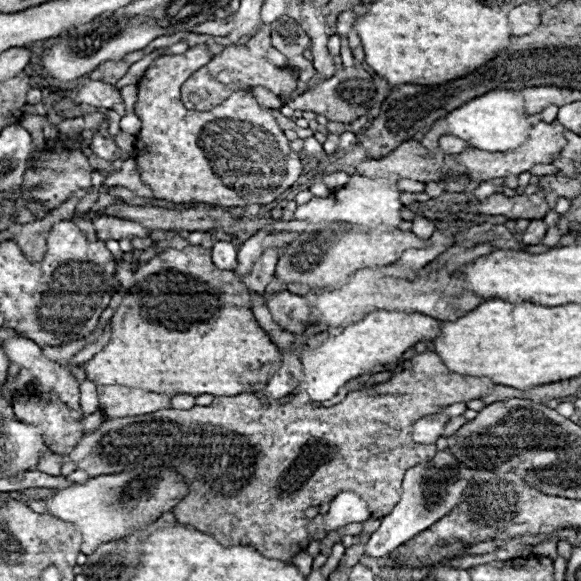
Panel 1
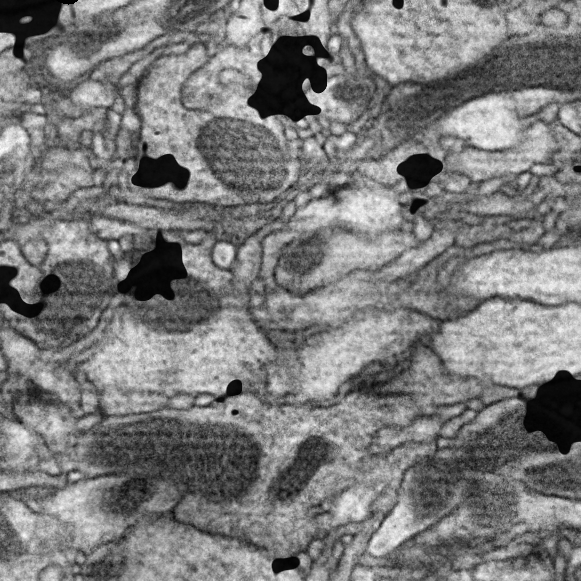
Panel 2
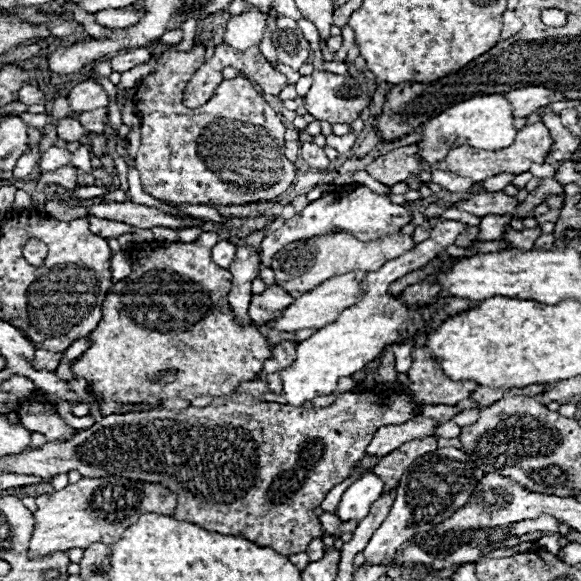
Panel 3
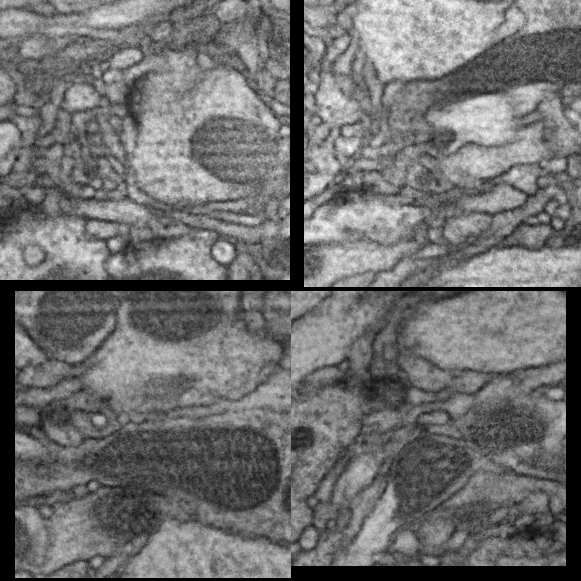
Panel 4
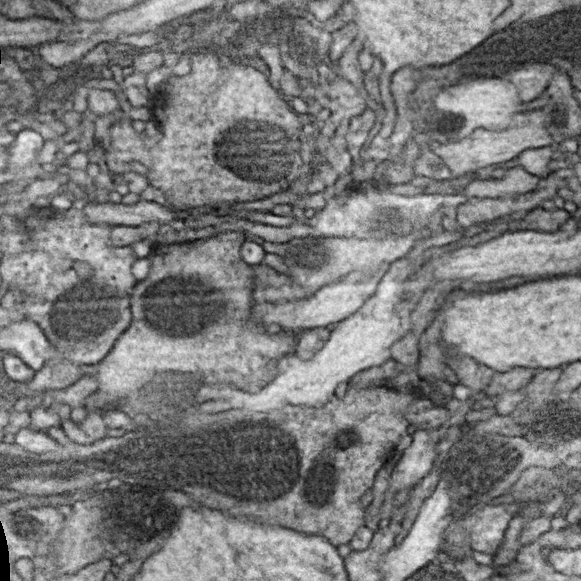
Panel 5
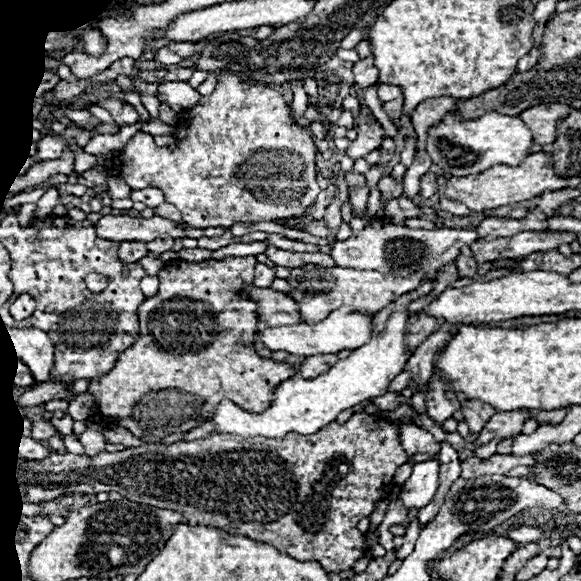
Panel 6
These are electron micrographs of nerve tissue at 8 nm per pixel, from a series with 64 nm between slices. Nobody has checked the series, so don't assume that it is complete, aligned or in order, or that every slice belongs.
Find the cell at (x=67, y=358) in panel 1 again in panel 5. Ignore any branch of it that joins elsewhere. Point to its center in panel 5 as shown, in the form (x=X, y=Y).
(x=56, y=375)

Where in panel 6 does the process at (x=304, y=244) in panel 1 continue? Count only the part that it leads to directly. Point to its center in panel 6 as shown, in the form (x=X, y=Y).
(x=320, y=291)

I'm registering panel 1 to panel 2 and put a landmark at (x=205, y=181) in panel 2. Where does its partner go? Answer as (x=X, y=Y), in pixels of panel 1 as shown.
(x=205, y=181)

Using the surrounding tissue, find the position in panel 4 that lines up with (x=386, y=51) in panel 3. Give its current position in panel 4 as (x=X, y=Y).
(x=393, y=51)

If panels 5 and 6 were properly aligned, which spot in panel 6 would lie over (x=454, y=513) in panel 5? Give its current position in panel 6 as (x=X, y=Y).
(x=449, y=549)

